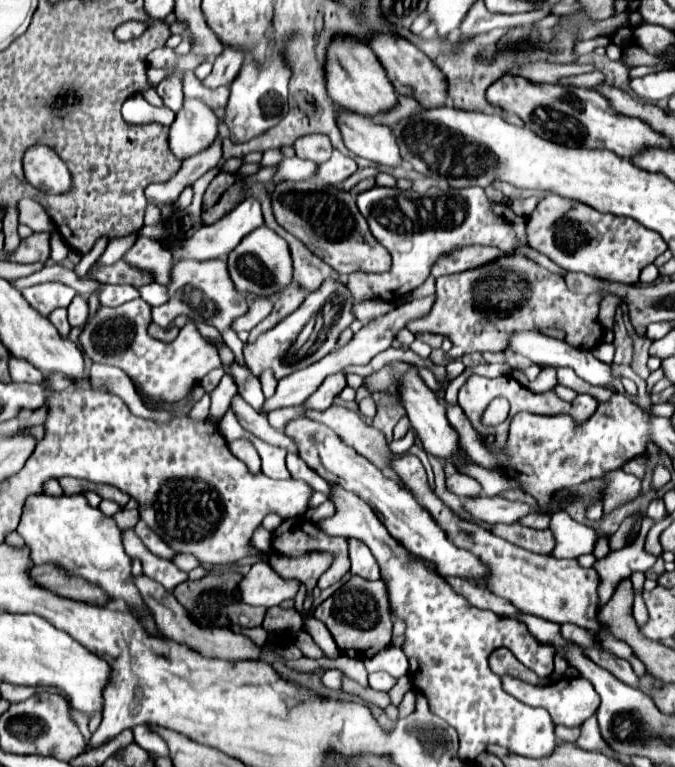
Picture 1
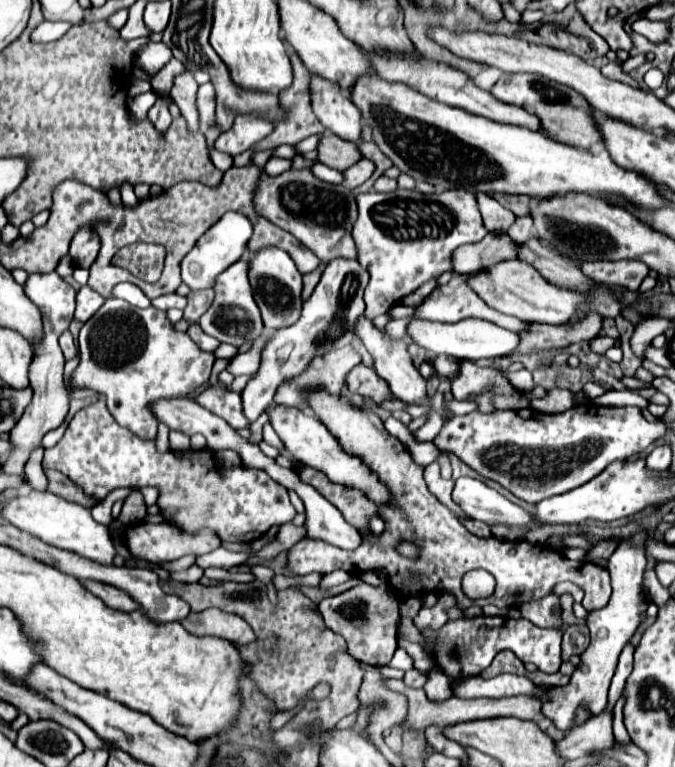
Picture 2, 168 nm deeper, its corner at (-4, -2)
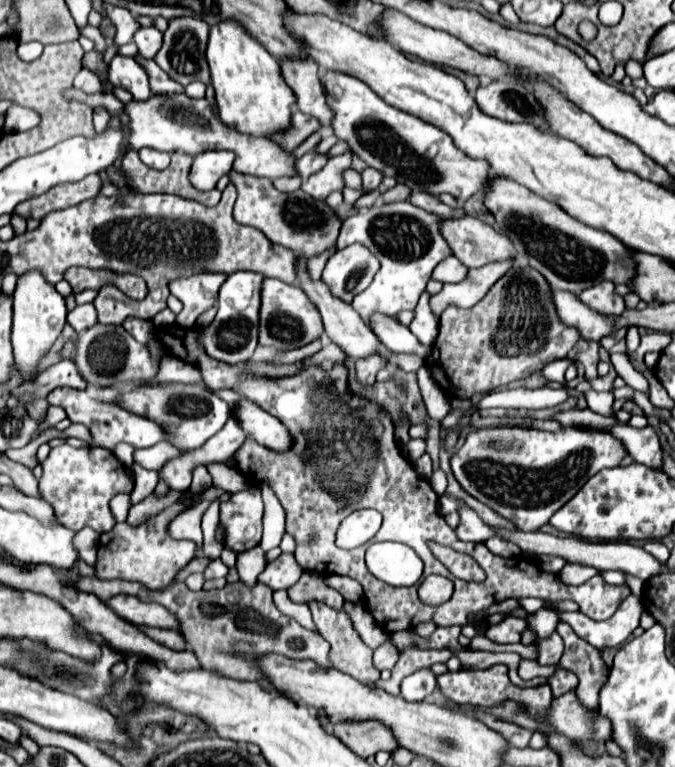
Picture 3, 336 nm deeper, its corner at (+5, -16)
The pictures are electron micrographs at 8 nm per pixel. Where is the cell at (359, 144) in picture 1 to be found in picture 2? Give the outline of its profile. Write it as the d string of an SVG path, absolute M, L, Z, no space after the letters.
M312 76L310 80L310 98L312 98L312 110L318 116L318 120L336 134L342 140L360 142L360 130L362 130L362 116L354 102L344 94L344 90L326 80Z

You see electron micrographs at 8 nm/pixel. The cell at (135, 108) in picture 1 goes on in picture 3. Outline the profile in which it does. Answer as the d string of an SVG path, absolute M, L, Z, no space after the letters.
M117 54L109 64L109 80L115 86L129 90L137 102L145 102L151 98L149 76L135 58Z

